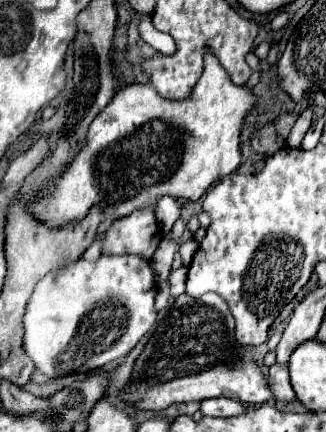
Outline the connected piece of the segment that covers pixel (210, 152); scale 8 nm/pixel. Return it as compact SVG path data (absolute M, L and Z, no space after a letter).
M208 53L206 69L192 95L186 101L170 101L156 93L152 85L126 85L112 101L96 115L84 137L80 151L64 165L64 169L44 181L36 197L26 203L30 215L48 225L64 227L68 223L82 221L92 205L98 205L112 219L128 217L136 209L154 207L160 197L168 195L176 201L198 201L220 177L230 175L240 165L240 127L246 113L252 109L256 97L248 87L238 87L230 81L218 59Z

